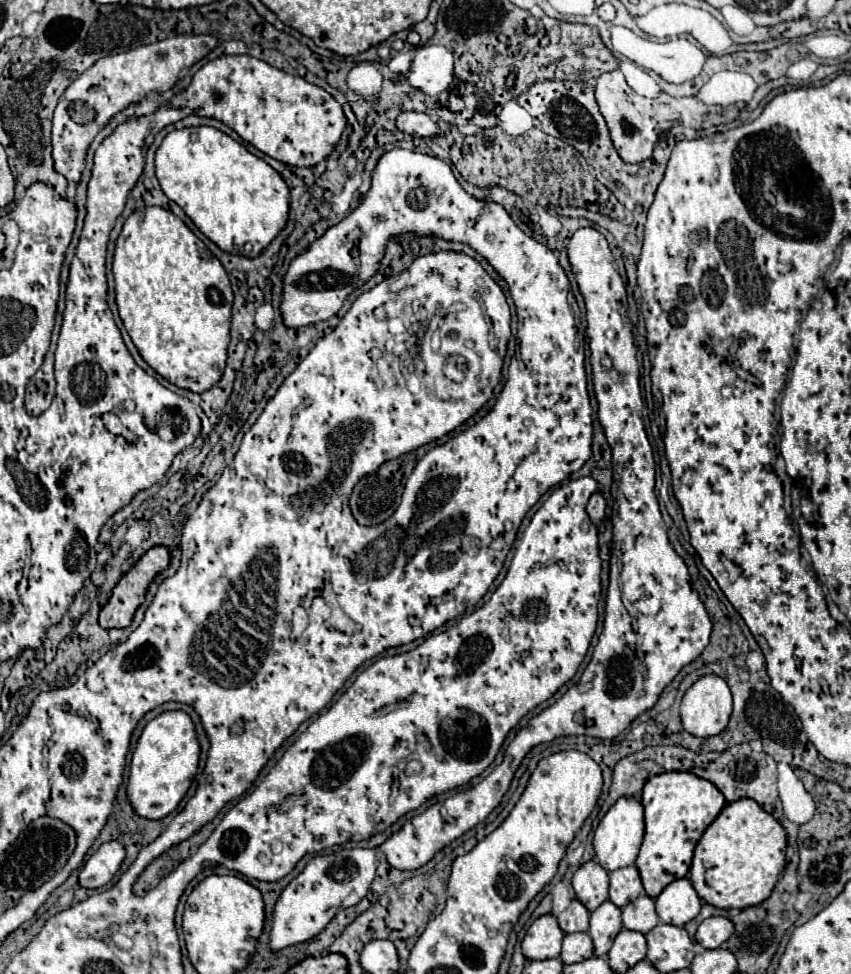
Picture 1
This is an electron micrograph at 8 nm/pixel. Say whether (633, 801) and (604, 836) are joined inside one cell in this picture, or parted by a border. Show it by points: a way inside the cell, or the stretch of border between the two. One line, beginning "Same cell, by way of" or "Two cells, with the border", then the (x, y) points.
Same cell, by way of (614, 814)

